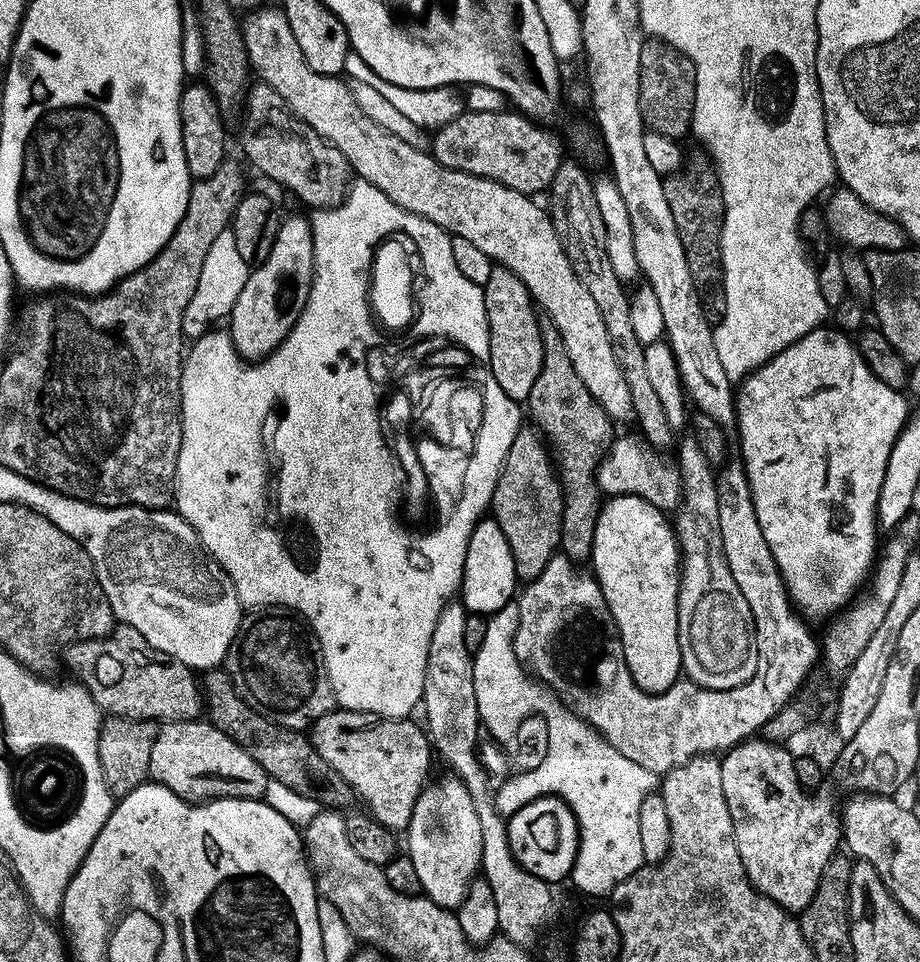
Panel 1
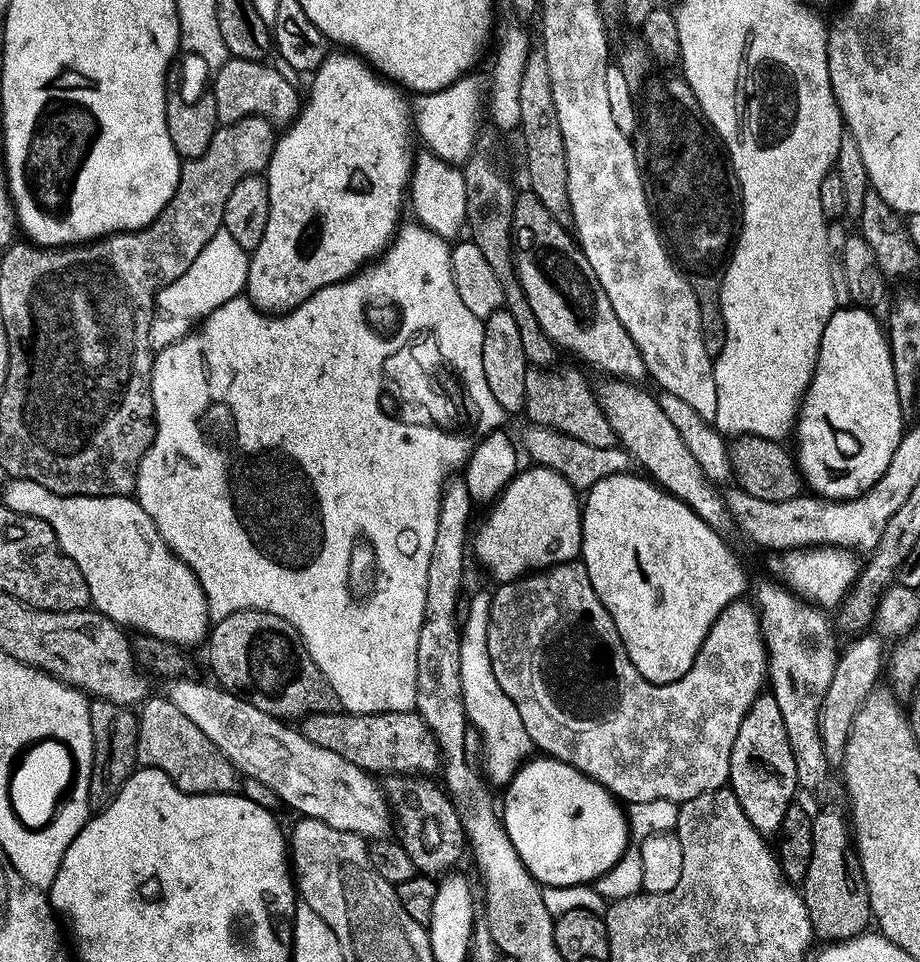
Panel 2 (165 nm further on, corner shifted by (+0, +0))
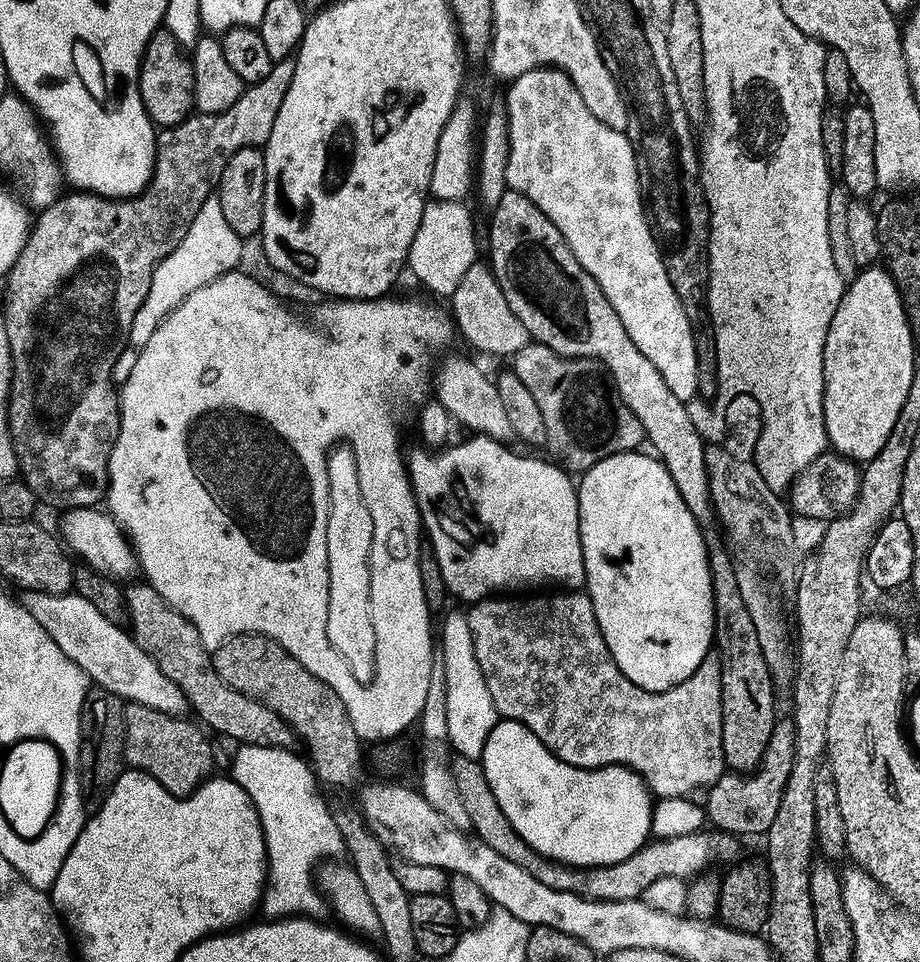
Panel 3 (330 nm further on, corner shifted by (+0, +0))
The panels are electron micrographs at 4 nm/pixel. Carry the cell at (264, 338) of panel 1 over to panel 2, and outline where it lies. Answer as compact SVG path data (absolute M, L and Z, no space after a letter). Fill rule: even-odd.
M329 54L324 57L324 61L320 63L320 67L311 77L311 80L313 79L312 89L309 90L308 96L306 92L306 99L298 113L299 118L287 127L285 132L288 133L285 136L283 133L277 139L276 148L272 152L272 157L266 169L268 193L270 194L270 218L266 222L266 234L262 234L262 242L258 242L258 246L250 253L248 283L246 285L248 299L265 314L291 312L293 308L297 308L302 302L306 302L306 298L310 298L318 290L322 290L331 284L337 284L340 280L346 280L349 276L359 272L371 258L377 257L385 249L398 228L396 219L400 216L400 203L403 200L405 203L406 200L406 189L409 187L409 177L412 175L414 157L414 147L412 148L414 120L410 115L410 104L407 99L404 101L400 97L401 89L399 87L381 79L359 55L344 55L348 56ZM316 104L328 108L328 124L303 124L303 119L308 120L311 116L319 114L320 108Z

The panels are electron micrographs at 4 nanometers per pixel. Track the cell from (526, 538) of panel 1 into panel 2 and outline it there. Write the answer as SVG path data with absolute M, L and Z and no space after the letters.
M566 366L564 382L556 378L556 370L548 368L529 367L526 374L526 405L527 419L534 424L541 424L547 428L555 428L558 432L564 432L567 436L581 438L604 438L600 436L613 435L612 423L608 415L600 407L600 402L594 388L588 385L588 380L576 368Z

